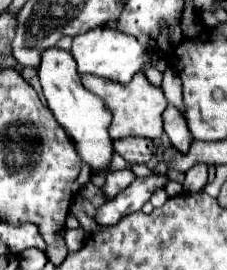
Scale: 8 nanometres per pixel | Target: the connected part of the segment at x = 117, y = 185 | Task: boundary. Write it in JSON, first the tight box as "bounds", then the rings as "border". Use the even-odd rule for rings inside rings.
{"bounds":[105,168,137,198],"border":[[[131,168],[125,170],[117,170],[117,172],[109,172],[107,174],[107,184],[105,184],[105,194],[107,198],[113,198],[113,194],[119,194],[121,190],[125,190],[137,176],[133,174]]]}

